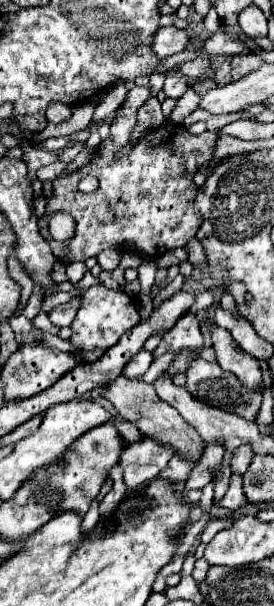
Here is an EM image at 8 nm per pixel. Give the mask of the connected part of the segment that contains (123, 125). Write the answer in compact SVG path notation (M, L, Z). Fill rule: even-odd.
M149 85L133 87L125 95L121 107L117 109L117 113L115 113L115 117L111 121L111 141L101 143L97 147L97 151L93 153L93 159L91 159L89 165L81 167L75 173L63 173L53 181L53 195L51 195L51 199L47 203L45 217L39 221L39 227L41 227L41 235L49 241L51 247L55 247L55 251L53 251L55 257L61 259L63 263L85 261L87 257L95 257L103 249L123 247L123 245L129 247L131 251L137 251L137 253L143 253L145 257L155 259L155 257L163 255L165 251L185 247L185 243L197 233L197 227L201 225L201 215L197 217L197 209L193 207L193 199L195 199L195 191L197 191L197 187L193 185L193 175L199 169L199 165L209 161L213 145L217 141L217 133L205 131L201 135L189 135L179 125L165 123L155 133L149 133L147 137L141 137L139 143L131 149L131 153L123 161L113 161L113 155L119 151L121 145L127 143L127 135L129 135L129 131L133 129L133 125L137 121L137 101L147 101L149 97L151 97L151 87ZM85 175L95 175L99 179L99 189L95 193L81 193L77 189L77 183ZM63 211L73 215L73 219L75 219L75 235L67 243L57 243L49 235L47 223L49 223L53 213L63 213Z

